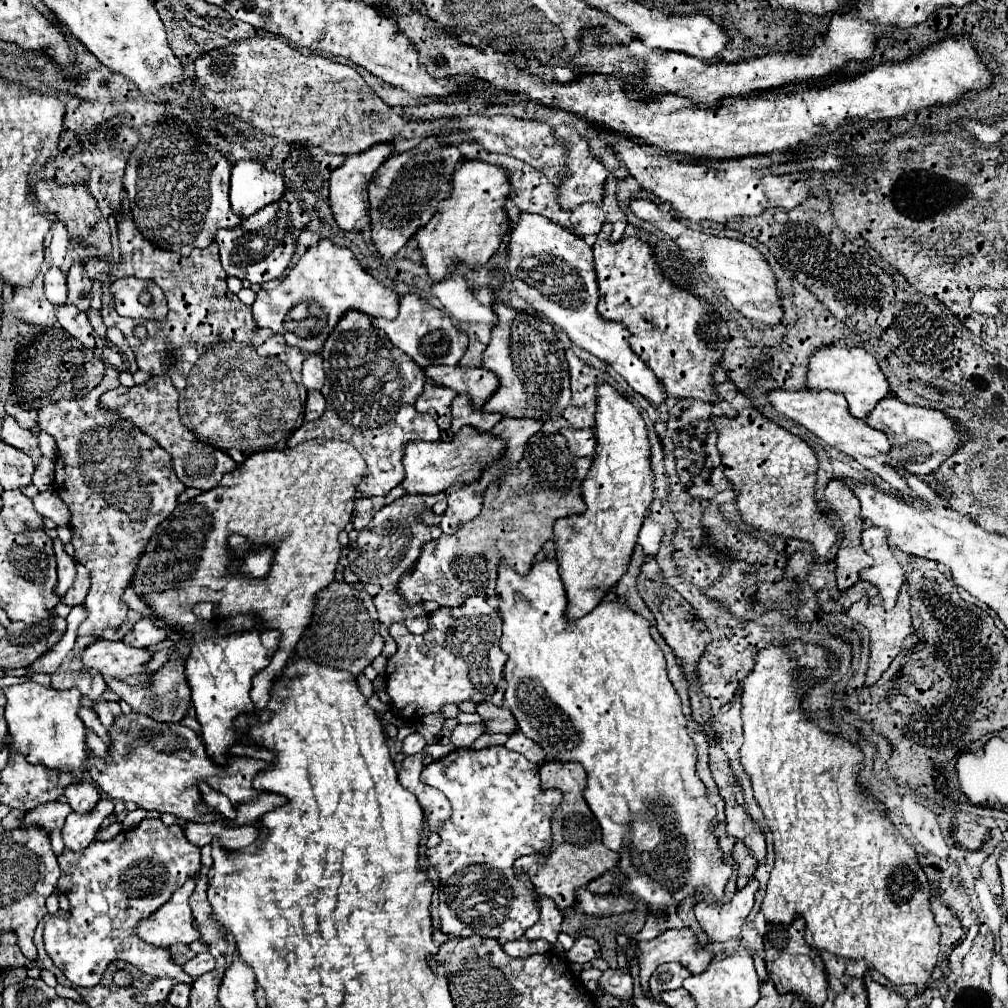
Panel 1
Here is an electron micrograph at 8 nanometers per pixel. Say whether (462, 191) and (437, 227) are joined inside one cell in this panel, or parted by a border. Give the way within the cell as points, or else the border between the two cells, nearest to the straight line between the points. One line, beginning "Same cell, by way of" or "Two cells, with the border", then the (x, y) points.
Same cell, by way of (461, 215)

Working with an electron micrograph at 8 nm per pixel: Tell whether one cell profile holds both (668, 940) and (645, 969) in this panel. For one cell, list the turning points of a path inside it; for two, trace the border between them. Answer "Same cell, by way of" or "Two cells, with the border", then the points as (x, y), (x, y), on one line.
Same cell, by way of (664, 947)

